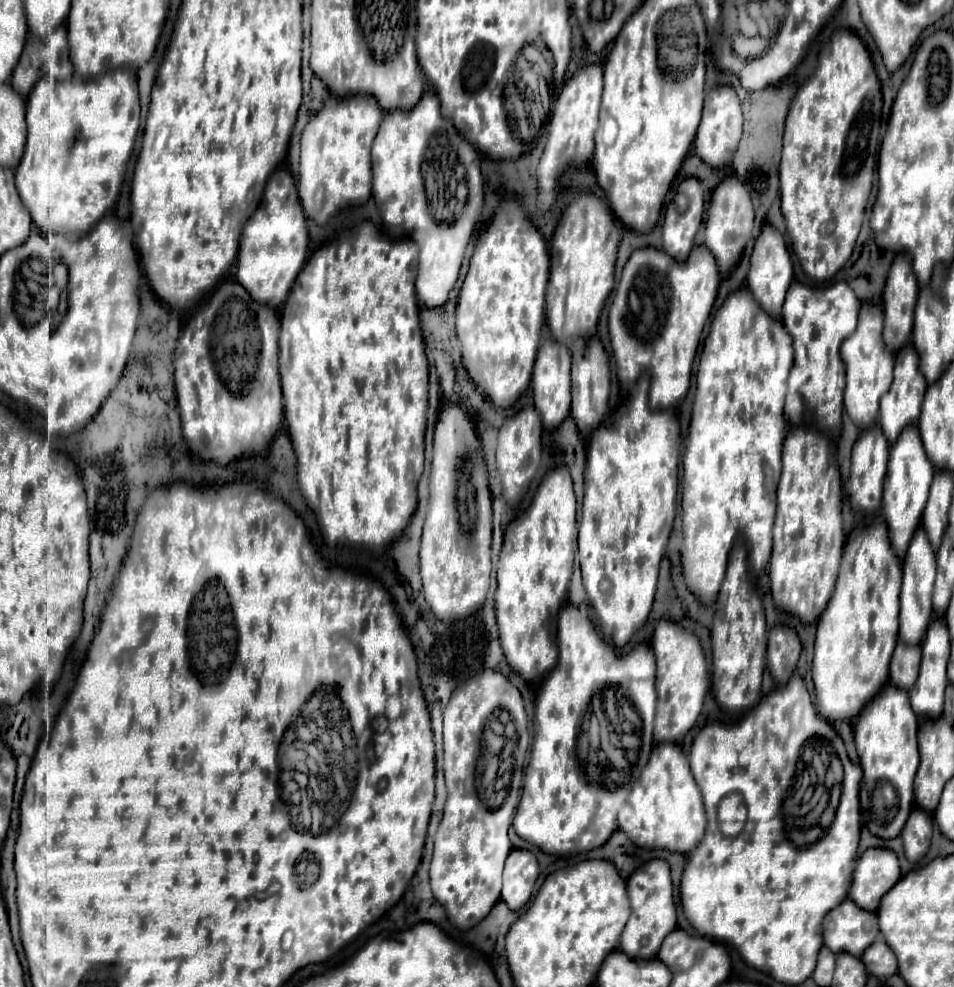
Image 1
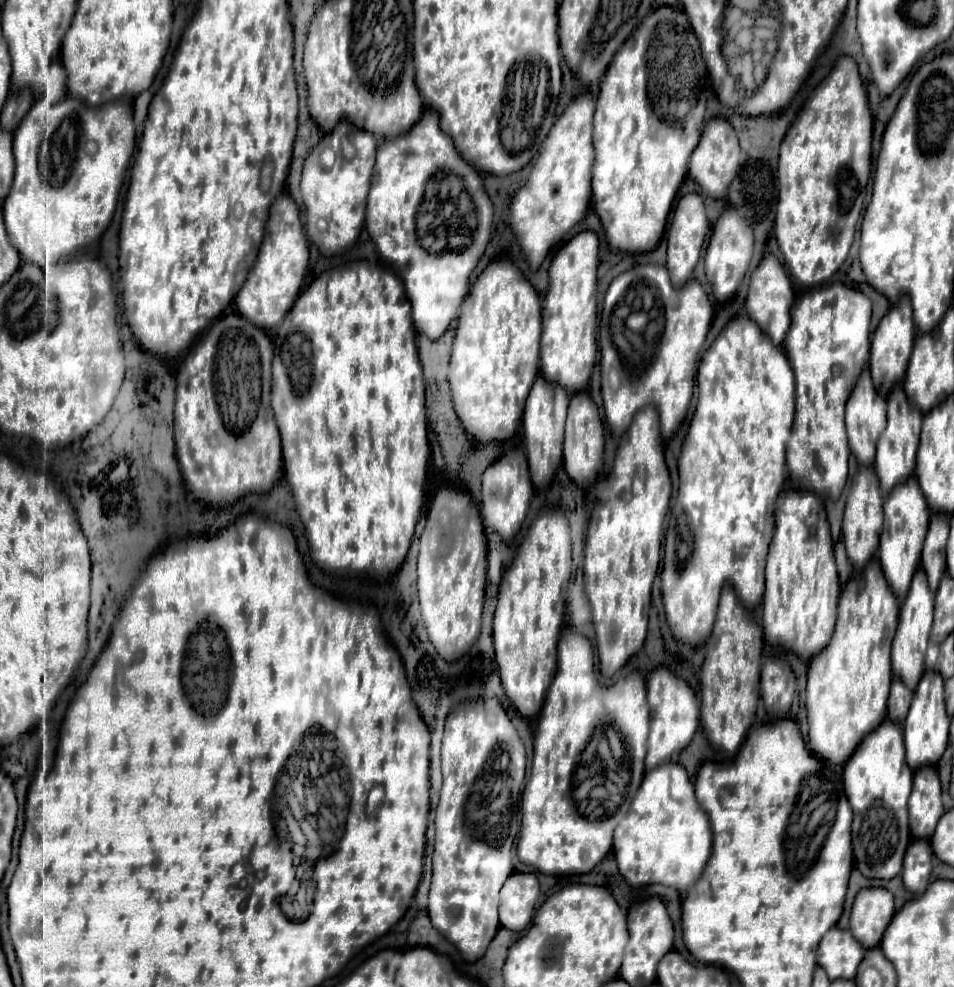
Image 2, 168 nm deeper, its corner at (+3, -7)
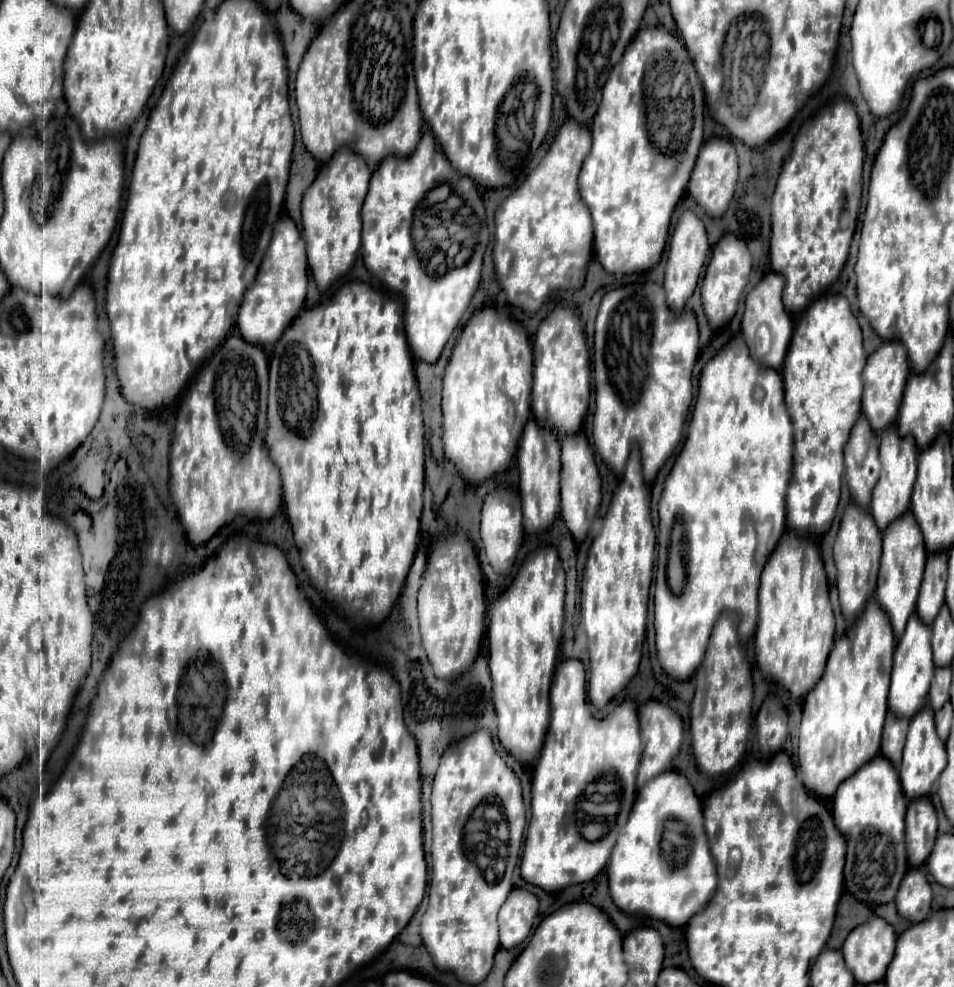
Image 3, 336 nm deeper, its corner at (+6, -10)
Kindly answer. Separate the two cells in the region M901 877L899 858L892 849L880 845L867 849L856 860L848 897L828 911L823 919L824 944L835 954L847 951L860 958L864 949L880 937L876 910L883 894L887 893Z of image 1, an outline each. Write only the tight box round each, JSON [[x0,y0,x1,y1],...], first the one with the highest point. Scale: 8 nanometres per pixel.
[[848,845,901,911],[822,897,880,958]]

